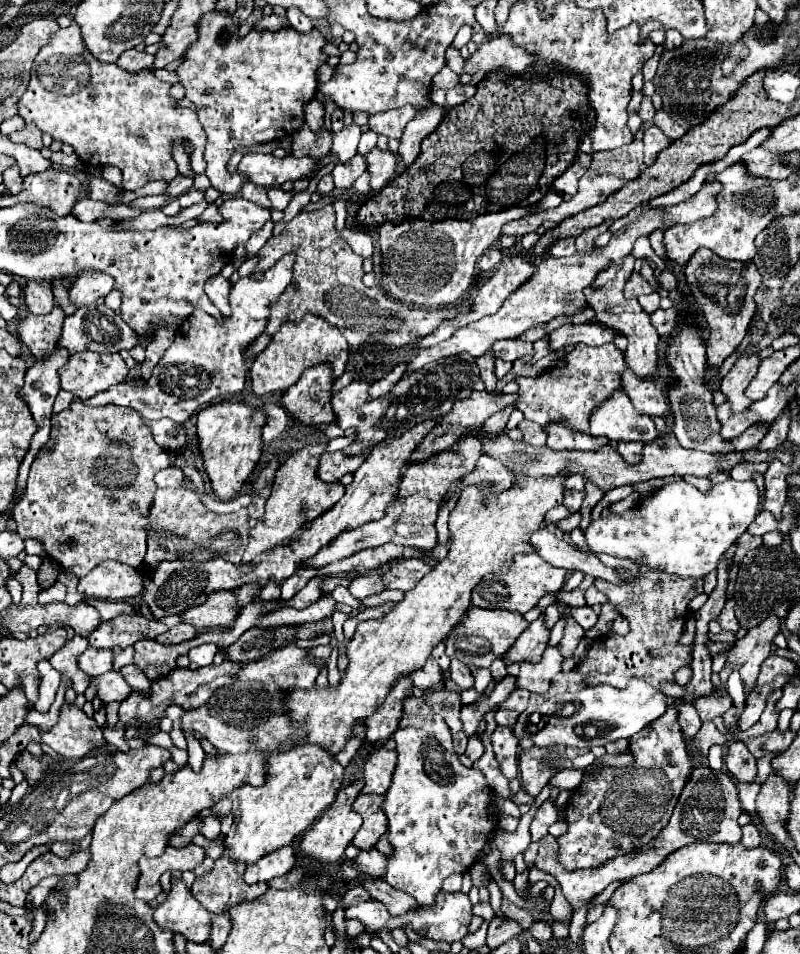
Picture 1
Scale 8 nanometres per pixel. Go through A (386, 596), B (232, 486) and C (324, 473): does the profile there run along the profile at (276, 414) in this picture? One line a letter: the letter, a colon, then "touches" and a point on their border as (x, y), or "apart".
A: apart
B: touches (263, 425)
C: apart

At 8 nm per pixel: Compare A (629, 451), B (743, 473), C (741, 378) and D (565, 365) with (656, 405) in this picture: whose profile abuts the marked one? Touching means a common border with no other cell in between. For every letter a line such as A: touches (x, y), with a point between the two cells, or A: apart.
A: apart
B: apart
C: apart
D: touches (621, 379)

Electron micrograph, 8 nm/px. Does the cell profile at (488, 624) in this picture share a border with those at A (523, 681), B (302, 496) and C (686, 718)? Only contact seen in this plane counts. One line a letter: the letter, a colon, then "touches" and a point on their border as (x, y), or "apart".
A: apart
B: apart
C: apart

